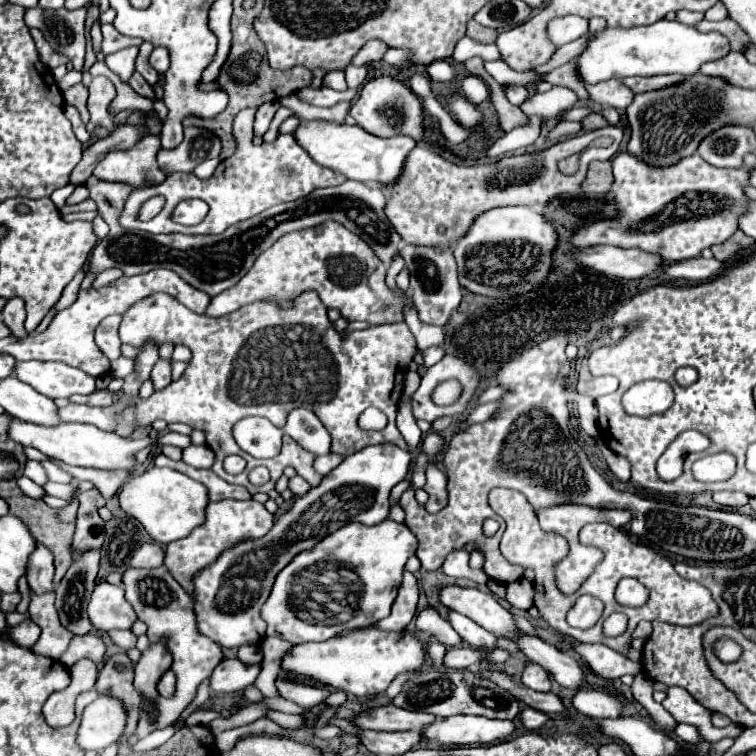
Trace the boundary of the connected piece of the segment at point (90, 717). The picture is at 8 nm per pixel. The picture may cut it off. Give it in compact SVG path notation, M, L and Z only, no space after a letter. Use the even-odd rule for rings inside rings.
M99 695L91 705L85 707L77 745L83 751L101 753L105 747L117 743L125 729L125 709L119 701Z

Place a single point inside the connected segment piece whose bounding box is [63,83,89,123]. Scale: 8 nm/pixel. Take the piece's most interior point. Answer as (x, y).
(77, 95)

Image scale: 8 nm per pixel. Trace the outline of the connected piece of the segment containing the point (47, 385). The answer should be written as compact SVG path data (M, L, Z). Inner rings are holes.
M25 361L15 365L15 375L19 381L31 385L35 391L55 399L69 397L73 393L89 395L93 393L95 379L77 367L53 361Z

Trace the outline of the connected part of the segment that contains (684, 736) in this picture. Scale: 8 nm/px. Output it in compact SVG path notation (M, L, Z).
M677 723L675 725L675 733L673 733L677 739L681 739L681 741L685 741L687 745L697 745L699 741L701 741L701 737L699 737L699 733L697 733L697 729L695 727L691 727L691 725L685 725L685 723Z

